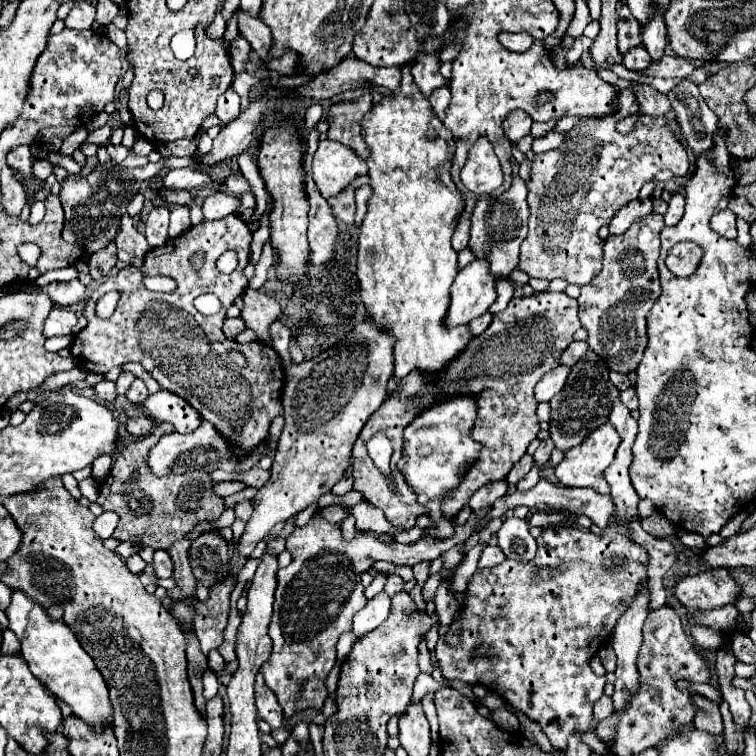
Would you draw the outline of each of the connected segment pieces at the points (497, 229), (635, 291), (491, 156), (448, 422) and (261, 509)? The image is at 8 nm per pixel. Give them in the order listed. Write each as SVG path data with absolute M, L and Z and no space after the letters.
M518 174L512 178L510 190L506 190L504 194L494 196L494 198L484 196L476 202L472 218L470 218L472 228L470 228L468 248L472 250L476 258L488 260L494 280L508 278L510 272L518 266L518 250L528 232L528 216L530 212L528 212L528 202L526 202L526 182Z
M650 214L644 220L636 220L622 236L608 238L604 244L604 266L602 272L582 288L582 294L578 298L580 304L580 322L582 328L588 332L588 346L608 364L610 370L628 374L634 370L646 350L646 312L654 306L658 300L662 288L658 284L658 268L656 260L660 254L660 230L664 228L664 218L660 214Z
M480 138L460 172L462 184L476 194L490 194L502 186L502 168L488 138Z
M456 396L424 410L406 430L404 430L404 454L398 462L398 470L404 474L408 486L418 494L418 502L430 508L430 518L434 522L426 534L440 540L452 536L452 518L440 516L440 500L444 492L450 492L460 482L462 472L480 454L480 444L470 438L472 426L476 422L476 398Z
M372 318L358 324L346 338L338 340L334 346L322 350L316 358L306 360L302 364L290 362L286 368L286 386L284 386L284 428L278 442L278 452L274 456L274 464L270 470L270 480L258 490L252 498L252 518L246 522L246 530L238 540L236 550L242 558L250 558L252 550L264 536L278 524L286 522L290 516L302 512L310 504L318 502L318 498L332 490L332 486L344 476L346 468L350 466L350 452L352 446L370 418L370 414L380 408L386 400L386 386L390 376L394 374L394 336L382 332Z

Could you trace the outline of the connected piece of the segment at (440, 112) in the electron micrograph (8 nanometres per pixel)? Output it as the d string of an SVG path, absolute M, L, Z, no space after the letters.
M442 86L442 88L434 90L428 100L430 100L430 108L432 108L434 116L436 116L438 120L442 120L442 118L444 118L444 112L446 112L446 108L448 108L448 100L450 100L448 86Z

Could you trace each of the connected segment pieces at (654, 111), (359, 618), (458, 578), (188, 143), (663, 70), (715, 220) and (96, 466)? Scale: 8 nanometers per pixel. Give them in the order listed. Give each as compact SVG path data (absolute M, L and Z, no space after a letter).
M628 86L634 96L636 96L636 104L640 108L642 114L648 114L648 116L664 116L668 110L670 110L670 104L668 104L668 98L666 94L660 94L656 88L652 86Z
M380 592L372 600L368 600L368 604L360 612L356 612L352 632L358 638L362 638L364 634L378 628L388 618L388 614L390 614L390 598L384 592Z
M476 544L470 552L466 552L462 564L456 568L456 574L454 574L454 594L456 596L462 596L466 592L466 586L472 578L472 574L476 572L476 566L478 566L478 558L480 558L480 552L482 552L482 544Z
M176 140L176 142L166 142L158 148L158 152L164 156L164 158L170 158L170 156L194 156L198 150L198 140Z
M664 56L660 64L650 64L642 74L658 76L658 78L688 78L694 72L694 64L690 60L678 56Z
M730 210L716 212L710 220L710 228L724 238L736 238L736 216Z
M102 454L100 458L96 456L94 464L92 464L92 478L104 478L110 472L110 466L112 466L110 456L106 456L106 454Z

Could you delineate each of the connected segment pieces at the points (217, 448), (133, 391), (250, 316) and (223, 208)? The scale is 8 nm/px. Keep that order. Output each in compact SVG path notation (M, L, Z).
M200 424L192 434L166 434L164 438L160 438L160 442L148 452L146 464L152 470L154 476L166 476L166 474L184 474L186 470L204 470L204 472L212 472L212 470L226 470L226 472L244 472L250 470L260 458L262 458L262 450L266 448L266 444L262 444L262 448L256 448L256 454L244 458L244 460L234 460L236 456L232 456L232 448L228 448L228 442L222 440L222 436L212 428L212 424Z
M134 380L132 382L132 386L130 386L130 390L126 392L126 398L130 400L130 402L134 402L134 404L142 404L142 400L144 398L148 398L148 390L146 390L146 384L142 382L142 380Z
M248 288L244 294L242 294L242 298L244 298L244 308L242 308L242 314L240 314L240 318L244 320L244 324L248 326L248 328L252 328L256 334L258 334L258 340L260 342L266 342L266 344L272 344L270 342L270 334L268 334L268 328L270 328L270 324L280 316L280 304L272 298L272 296L268 296L268 294L264 294L264 292L260 292L260 290L252 290L252 288Z
M214 192L204 198L202 212L204 212L206 220L218 220L228 214L234 214L234 210L238 206L240 206L240 200L236 196L226 194L226 192Z

